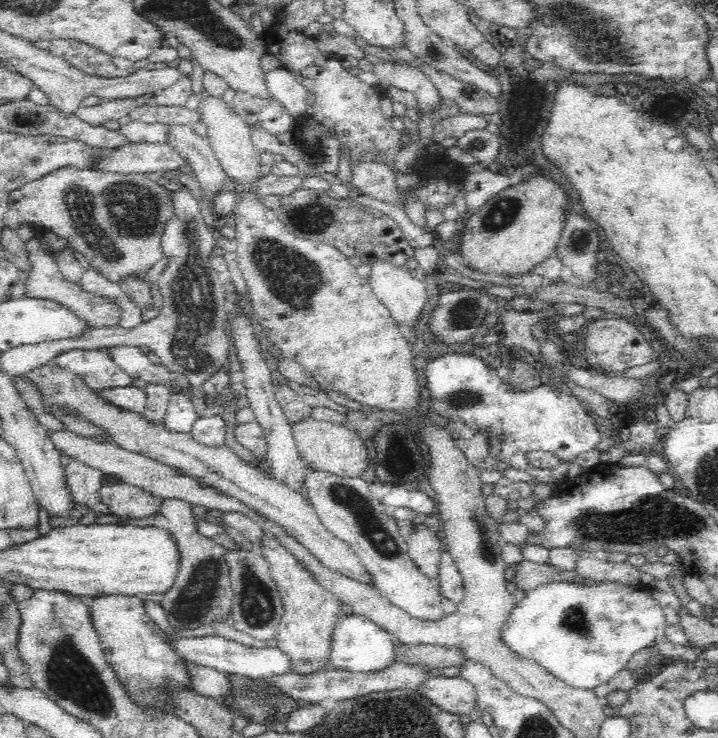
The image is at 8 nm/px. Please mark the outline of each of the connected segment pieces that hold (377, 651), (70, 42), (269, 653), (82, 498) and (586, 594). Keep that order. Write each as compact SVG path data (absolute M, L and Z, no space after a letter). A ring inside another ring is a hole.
M359 614L341 615L332 634L331 668L352 673L375 673L397 663L394 635Z
M72 38L51 40L49 51L62 58L69 66L88 75L121 77L136 71L131 60L106 54L87 42Z
M207 635L203 637L169 636L170 645L186 657L188 662L207 666L223 673L240 674L252 680L256 678L269 679L277 674L290 673L288 657L278 647L248 647L225 637Z
M61 455L61 463L66 473L68 488L76 504L86 505L97 515L111 514L100 499L98 490L102 488L101 470L94 470L69 456Z
M561 579L536 585L518 598L518 602L503 624L502 639L521 657L536 661L546 672L565 685L582 690L594 690L608 683L620 670L626 669L628 660L654 642L664 640L666 617L660 601L648 586L635 586L616 580L576 581Z

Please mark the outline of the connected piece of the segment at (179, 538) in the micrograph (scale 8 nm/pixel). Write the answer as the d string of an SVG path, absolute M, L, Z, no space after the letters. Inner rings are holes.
M164 498L160 512L168 520L168 530L180 550L180 570L174 586L162 596L167 620L174 628L196 630L200 626L226 622L233 606L233 589L228 563L224 560L225 547L198 530L197 517L191 504L180 498Z

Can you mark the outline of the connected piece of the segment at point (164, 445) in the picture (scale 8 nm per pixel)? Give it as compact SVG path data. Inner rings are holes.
M46 364L42 368L28 372L24 377L32 379L40 386L45 400L49 404L58 404L61 408L74 408L82 417L106 428L111 442L126 450L152 457L186 476L196 477L210 487L214 487L246 504L264 517L282 525L288 534L296 537L310 550L325 567L338 571L362 583L372 584L371 575L365 570L359 557L350 549L347 542L336 538L318 518L312 505L308 504L295 490L272 480L267 471L250 466L225 444L220 448L202 446L188 434L168 432L162 422L158 426L149 424L142 414L120 411L98 397L86 383L70 369L58 365Z

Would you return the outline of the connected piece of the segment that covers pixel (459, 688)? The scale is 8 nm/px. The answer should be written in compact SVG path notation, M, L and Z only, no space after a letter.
M462 676L430 677L416 690L450 714L469 714L472 709L477 708L478 697L474 685Z

